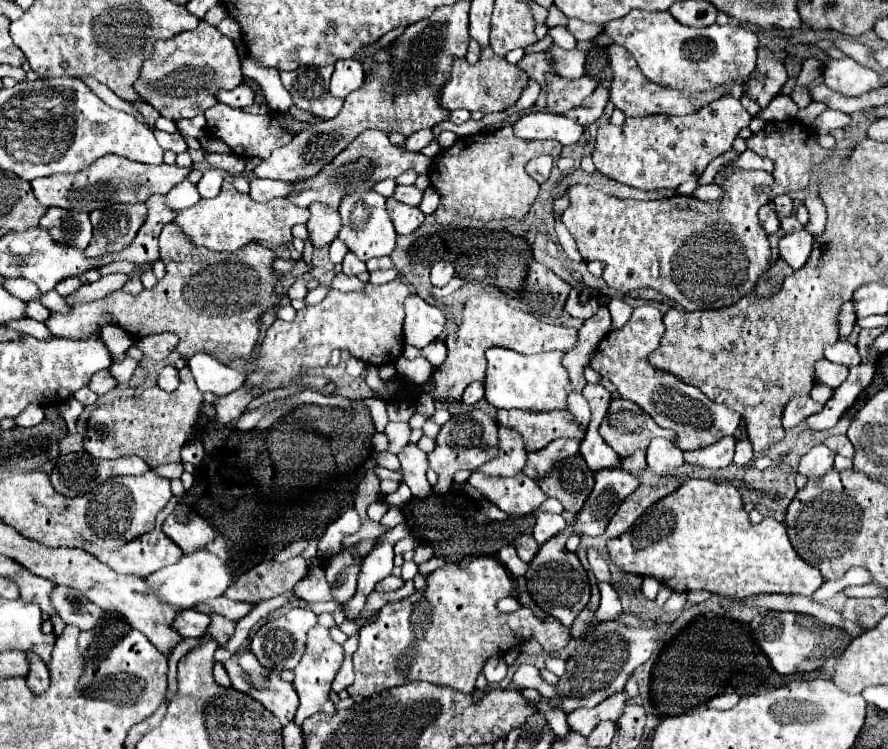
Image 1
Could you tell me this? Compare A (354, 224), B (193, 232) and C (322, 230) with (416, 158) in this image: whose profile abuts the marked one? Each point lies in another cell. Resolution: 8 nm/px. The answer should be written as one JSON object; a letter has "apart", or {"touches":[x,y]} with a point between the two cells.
{"A":{"touches":[352,193]},"B":{"touches":[295,204]},"C":{"touches":[324,204]}}

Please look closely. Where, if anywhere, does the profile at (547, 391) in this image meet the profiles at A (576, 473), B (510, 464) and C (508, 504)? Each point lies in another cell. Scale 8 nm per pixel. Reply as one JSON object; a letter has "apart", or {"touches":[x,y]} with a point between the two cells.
{"A":"apart","B":"apart","C":"apart"}

